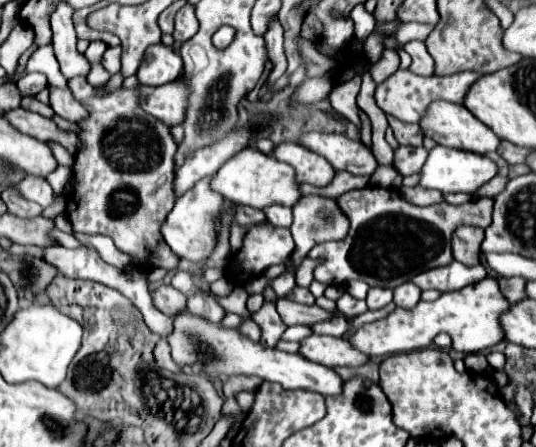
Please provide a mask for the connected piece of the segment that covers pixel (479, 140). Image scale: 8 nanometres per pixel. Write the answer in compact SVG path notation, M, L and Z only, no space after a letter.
M446 101L430 103L430 107L426 109L426 113L418 125L420 125L424 137L430 137L438 145L446 145L446 147L454 147L454 149L464 149L464 151L472 151L472 153L488 153L488 151L496 151L500 145L500 139L494 135L494 131L490 131L482 121L474 119L474 115L466 113L464 107L458 103L446 103Z

